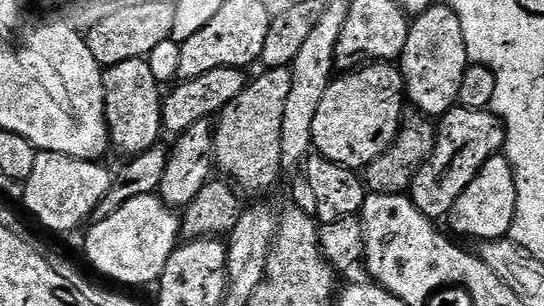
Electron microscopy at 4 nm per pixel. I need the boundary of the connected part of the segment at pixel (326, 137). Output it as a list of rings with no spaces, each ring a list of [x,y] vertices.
[[[373,62],[358,70],[340,73],[328,84],[313,116],[311,144],[314,153],[356,172],[362,171],[395,142],[405,117],[403,106],[403,76],[398,65]]]

